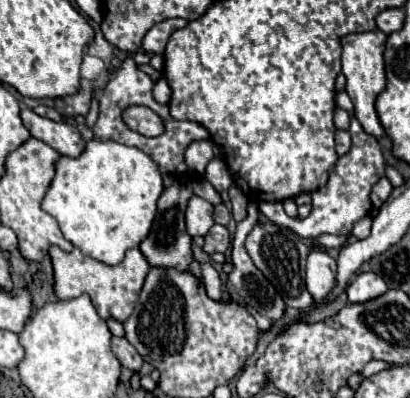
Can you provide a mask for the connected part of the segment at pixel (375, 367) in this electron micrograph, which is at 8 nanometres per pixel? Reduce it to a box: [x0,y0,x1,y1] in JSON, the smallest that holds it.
[362,361,394,377]

